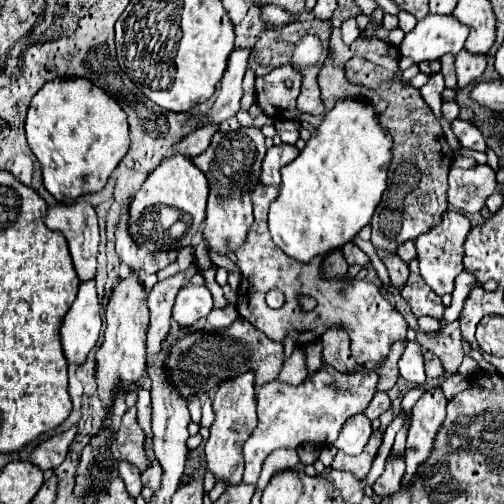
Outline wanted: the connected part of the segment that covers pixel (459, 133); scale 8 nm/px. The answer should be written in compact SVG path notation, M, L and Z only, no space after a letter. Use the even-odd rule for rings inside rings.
M458 122L458 126L454 128L454 136L458 138L458 142L464 148L472 148L472 150L480 150L480 152L484 152L488 148L482 132L470 122Z

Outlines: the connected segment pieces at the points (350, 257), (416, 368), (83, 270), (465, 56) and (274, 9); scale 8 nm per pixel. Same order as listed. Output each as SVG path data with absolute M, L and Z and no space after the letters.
M354 242L342 246L342 256L346 258L348 264L360 264L360 266L366 266L366 264L370 262L370 258L368 258Z
M406 342L406 350L398 360L400 376L414 386L422 386L426 382L424 362L422 362L422 348L418 342Z
M84 202L52 206L46 214L46 226L52 230L60 230L66 236L78 278L94 278L100 242L98 218L94 208Z
M462 50L456 56L456 76L458 76L458 86L470 86L476 82L486 68L486 56L484 54L472 54L468 50Z
M264 6L264 8L262 8L262 20L264 20L266 24L272 24L274 28L280 28L280 26L284 26L284 24L294 22L294 14L284 12L280 6Z

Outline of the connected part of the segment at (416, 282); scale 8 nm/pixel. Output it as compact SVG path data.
M416 258L408 266L410 266L410 280L406 282L406 288L400 290L400 294L404 296L404 300L408 300L412 314L416 318L432 316L438 322L442 322L444 310L446 310L446 306L442 304L442 298L438 298L438 294L434 294L434 290L430 290L430 286L426 286L424 278L420 276Z

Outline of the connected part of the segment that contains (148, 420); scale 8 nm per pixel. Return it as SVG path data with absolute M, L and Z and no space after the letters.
M140 390L138 392L138 402L136 402L136 408L138 408L138 424L140 428L144 430L144 434L150 438L152 436L152 406L150 406L150 392L148 390Z

